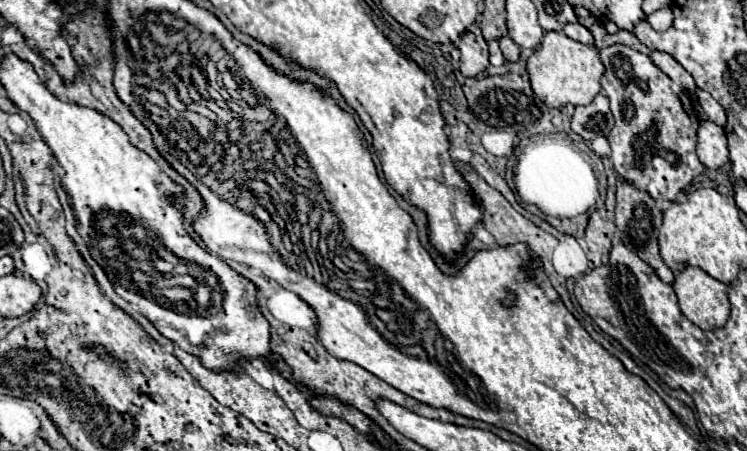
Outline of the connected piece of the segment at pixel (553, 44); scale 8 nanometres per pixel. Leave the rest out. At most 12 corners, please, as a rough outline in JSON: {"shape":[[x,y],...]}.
{"shape":[[546,32],[526,60],[548,106],[590,104],[604,64],[594,46]]}

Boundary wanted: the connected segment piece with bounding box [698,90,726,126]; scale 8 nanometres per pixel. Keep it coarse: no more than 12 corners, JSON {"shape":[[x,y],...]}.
{"shape":[[698,90],[700,106],[710,122],[726,124],[724,108],[708,92]]}

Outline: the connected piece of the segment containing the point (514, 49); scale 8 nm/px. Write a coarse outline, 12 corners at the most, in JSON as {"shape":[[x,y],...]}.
{"shape":[[502,36],[498,40],[506,60],[516,62],[520,48],[512,38]]}

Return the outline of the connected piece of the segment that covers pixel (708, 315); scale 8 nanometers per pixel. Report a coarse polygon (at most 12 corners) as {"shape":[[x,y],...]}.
{"shape":[[692,266],[674,292],[684,316],[716,330],[730,316],[726,284]]}

